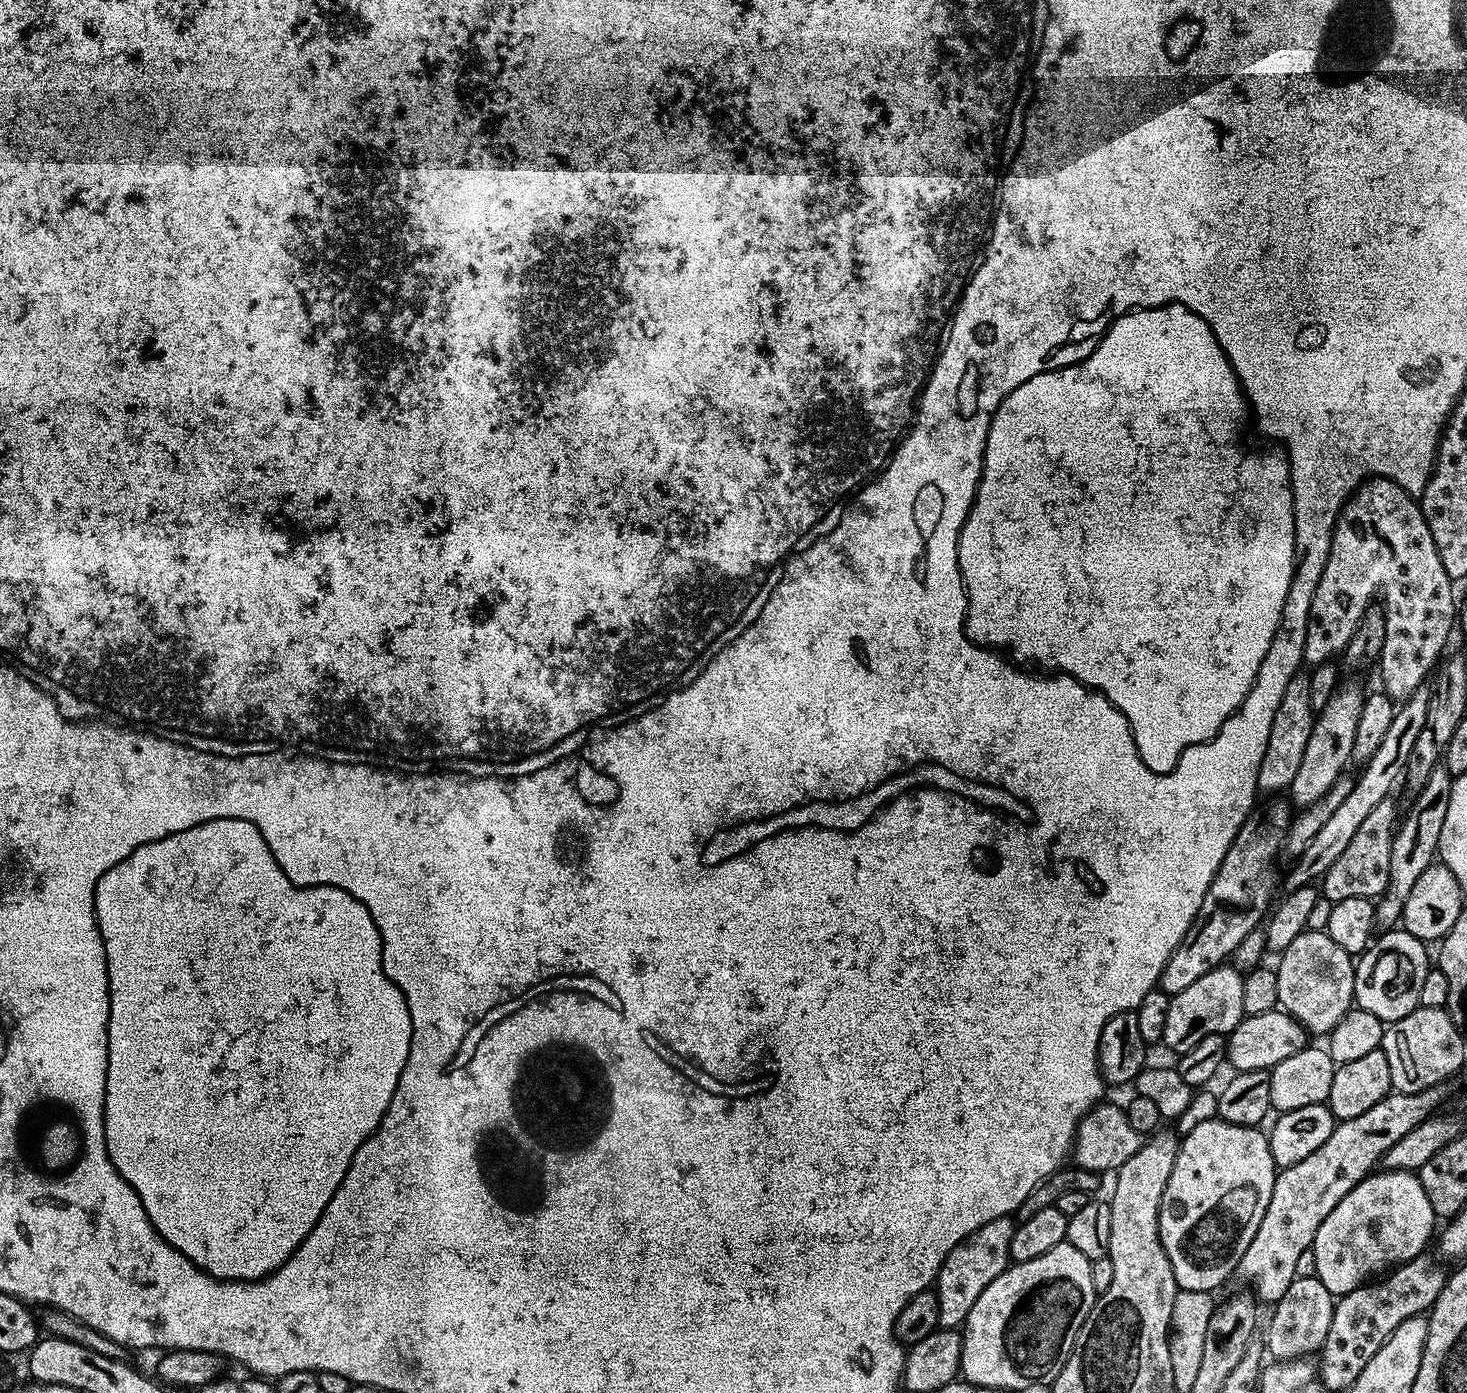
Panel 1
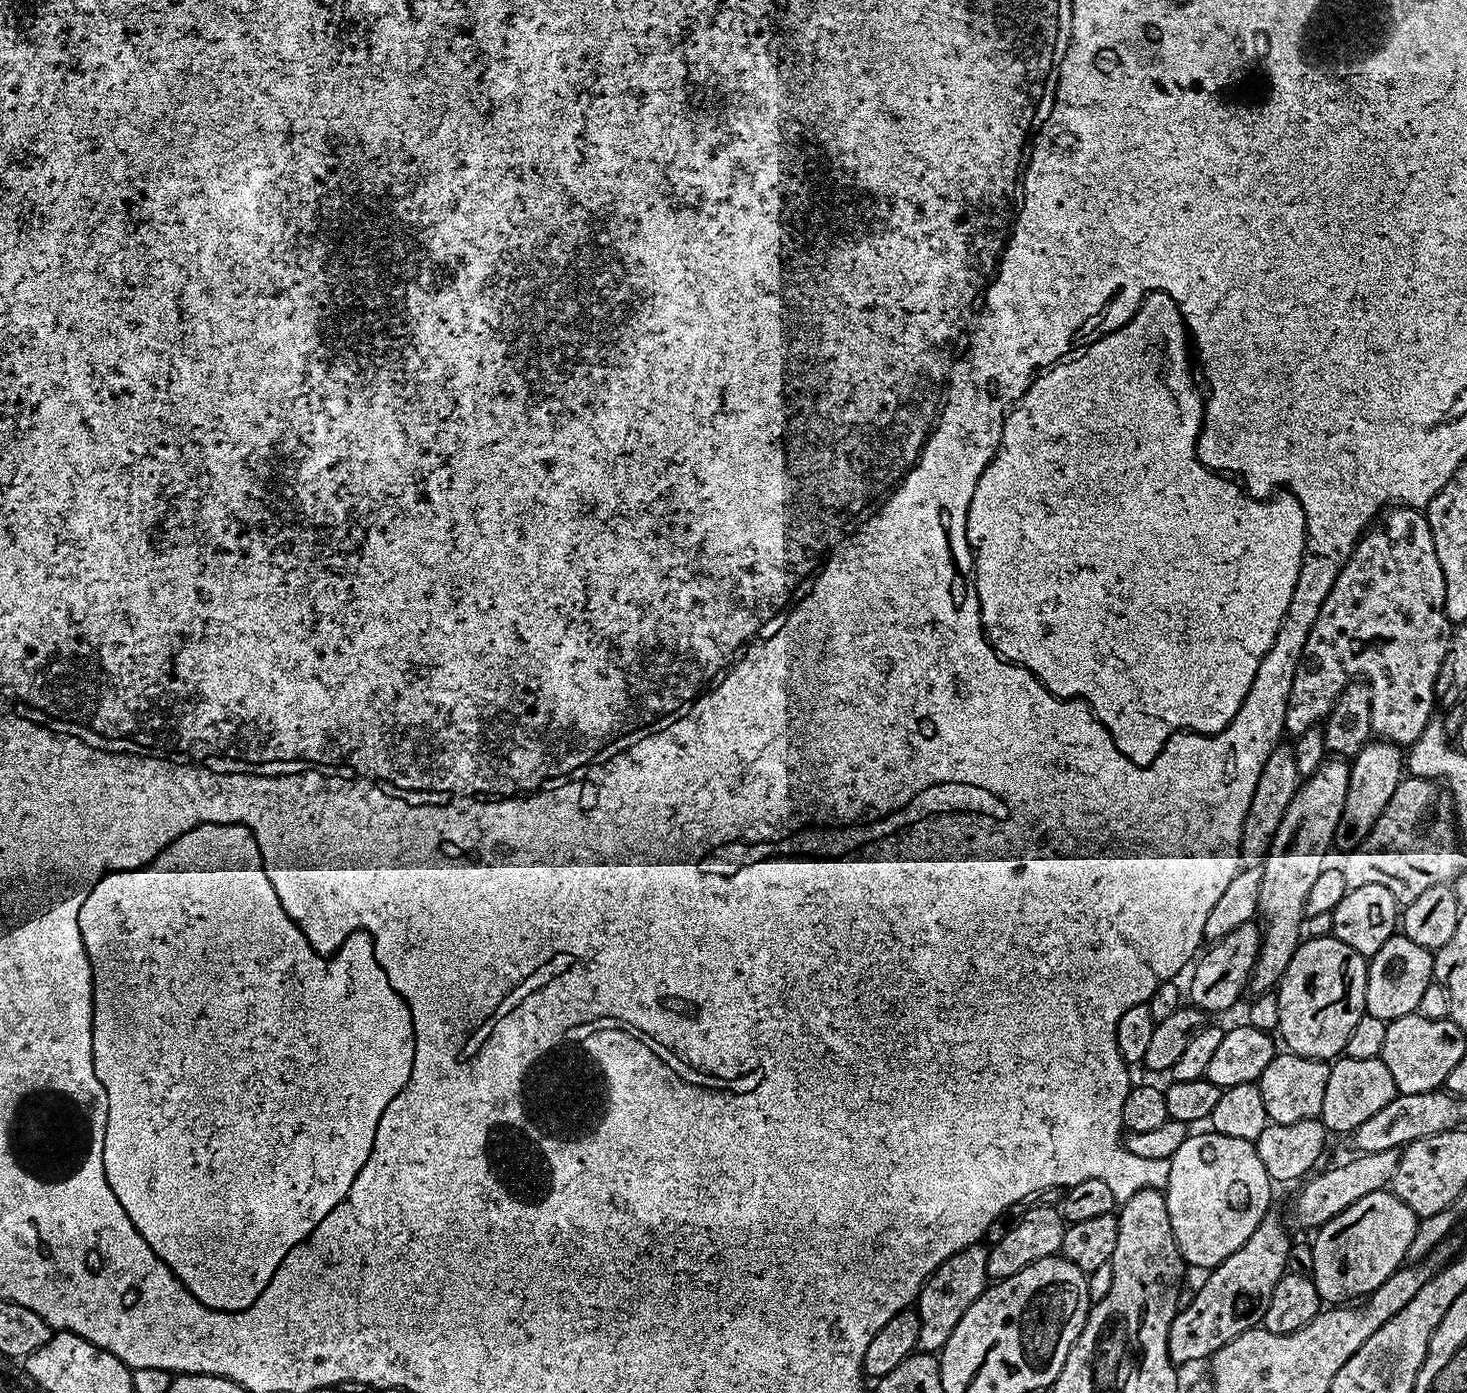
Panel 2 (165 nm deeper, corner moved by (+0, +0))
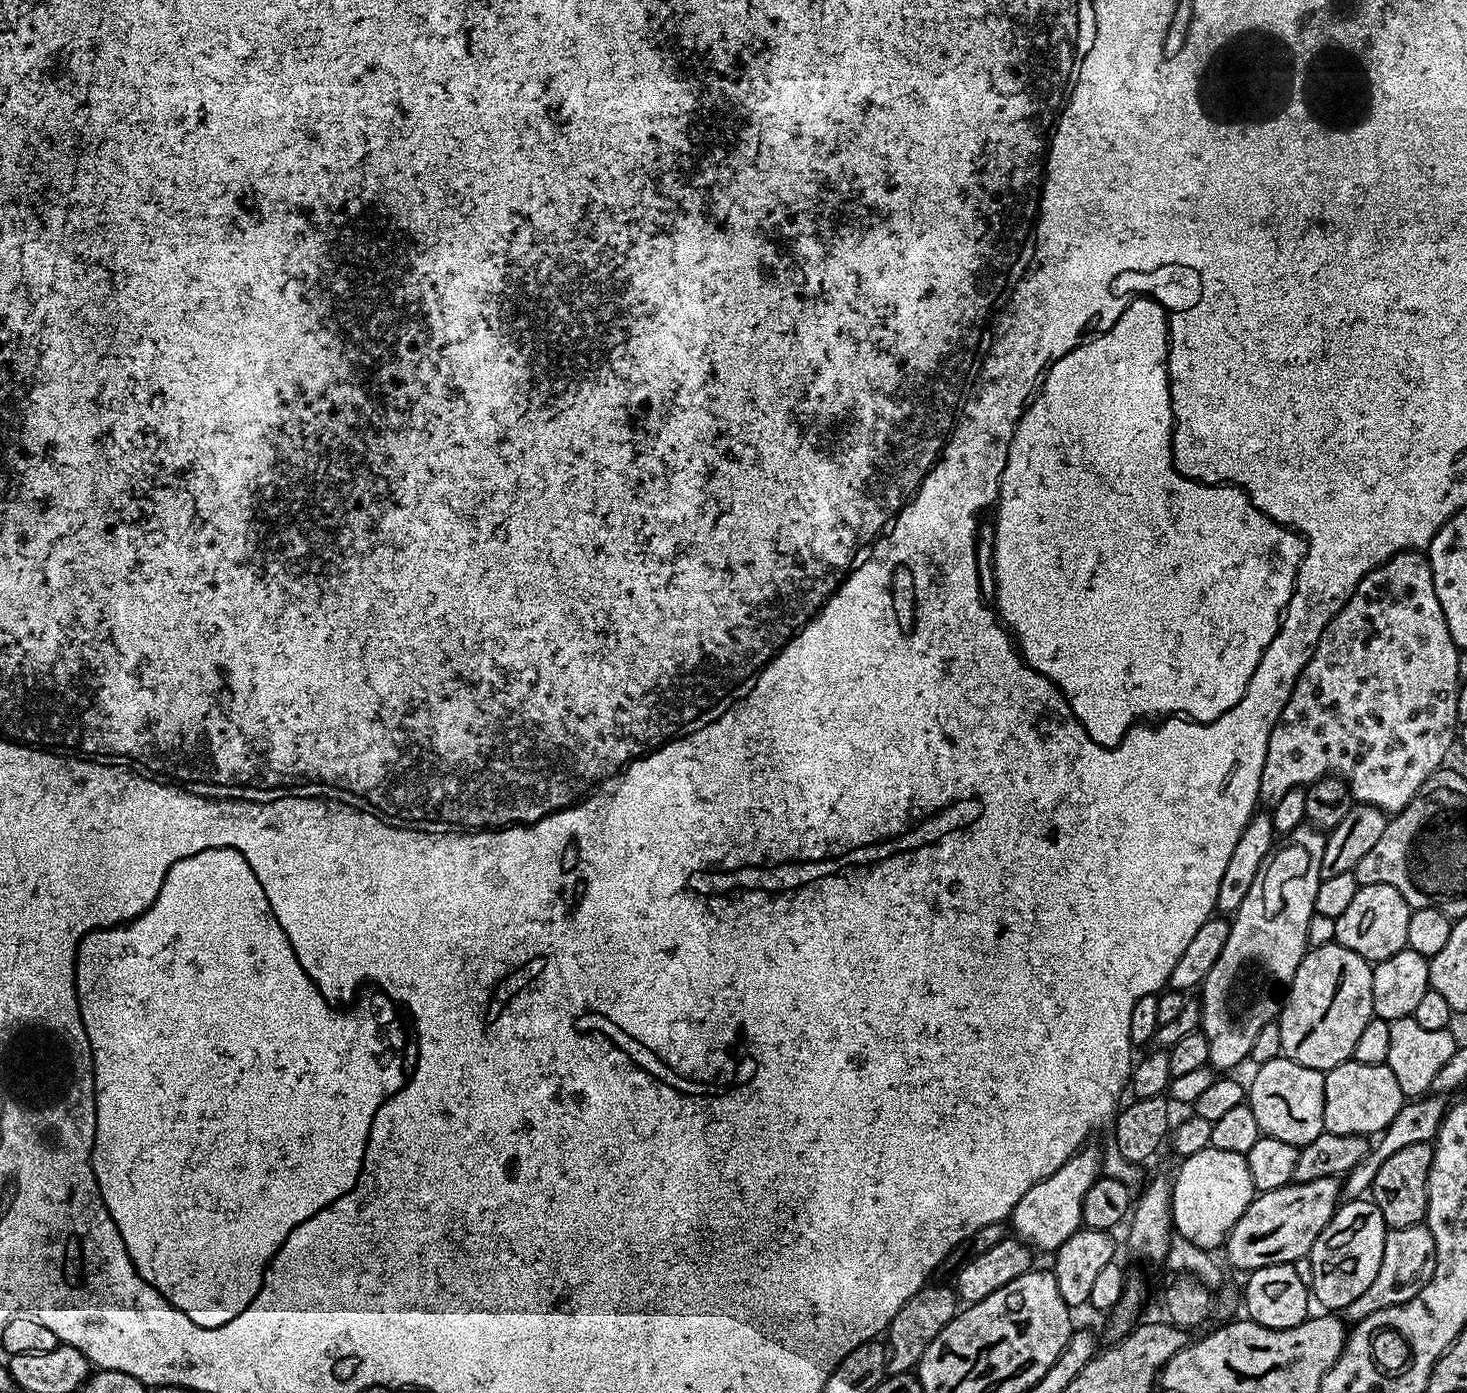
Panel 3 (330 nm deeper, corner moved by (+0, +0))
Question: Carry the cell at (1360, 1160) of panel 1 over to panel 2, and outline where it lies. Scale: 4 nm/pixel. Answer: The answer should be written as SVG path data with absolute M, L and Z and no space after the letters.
M1269 1214L1243 1246L1205 1275L1208 1277L1204 1285L1188 1305L1185 1303L1177 1311L1168 1331L1168 1353L1173 1364L1183 1366L1195 1360L1207 1361L1222 1346L1263 1321L1266 1306L1270 1306L1270 1294L1274 1294L1274 1286L1286 1275L1287 1254L1292 1244L1279 1218Z

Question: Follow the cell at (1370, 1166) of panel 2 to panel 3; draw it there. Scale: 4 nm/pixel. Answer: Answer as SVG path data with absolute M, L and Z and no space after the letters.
M1337 1177L1314 1178L1314 1182L1295 1182L1278 1190L1261 1192L1246 1206L1242 1218L1234 1222L1222 1245L1222 1252L1244 1274L1262 1266L1292 1264L1296 1259L1309 1255L1322 1230L1336 1213L1342 1200L1342 1184Z

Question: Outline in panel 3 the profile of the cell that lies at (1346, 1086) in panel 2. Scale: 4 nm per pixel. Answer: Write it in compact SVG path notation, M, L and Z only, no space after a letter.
M1348 1060L1337 1068L1329 1068L1324 1078L1324 1131L1330 1134L1354 1134L1375 1137L1398 1114L1406 1102L1394 1070L1387 1064L1367 1064Z

